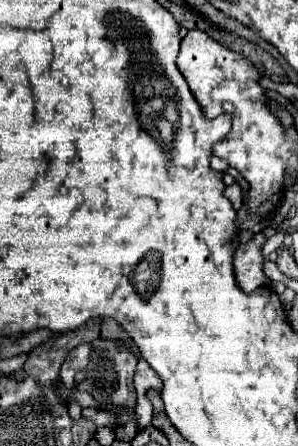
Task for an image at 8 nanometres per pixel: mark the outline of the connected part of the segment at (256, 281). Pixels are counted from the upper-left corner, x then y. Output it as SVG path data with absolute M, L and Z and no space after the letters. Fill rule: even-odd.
M257 232L253 240L249 240L247 244L241 244L235 252L233 264L235 264L235 274L243 292L253 292L255 288L267 282L267 276L263 272L265 256L261 252L261 246L267 242L267 238L269 236L265 232Z

